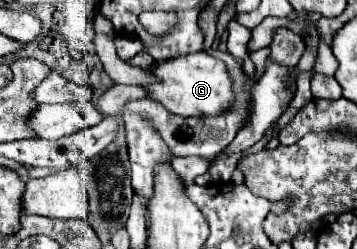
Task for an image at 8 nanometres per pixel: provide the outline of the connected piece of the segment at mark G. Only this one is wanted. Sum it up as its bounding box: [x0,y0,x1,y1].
[141,51,233,117]

